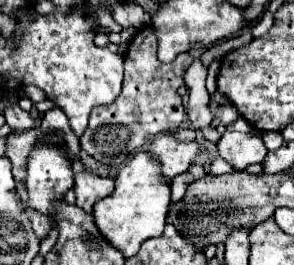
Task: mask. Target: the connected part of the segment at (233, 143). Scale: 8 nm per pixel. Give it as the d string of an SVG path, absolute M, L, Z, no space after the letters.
M225 132L217 144L221 158L229 160L235 170L245 170L249 164L263 162L267 148L261 136L245 134L245 132Z

